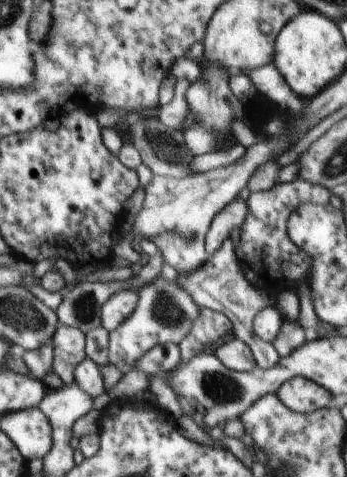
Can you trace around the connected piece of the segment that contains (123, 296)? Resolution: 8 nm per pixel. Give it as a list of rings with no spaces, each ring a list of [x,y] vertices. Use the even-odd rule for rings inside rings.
[[[124,290],[113,295],[103,305],[102,327],[109,332],[118,329],[136,311],[139,301],[140,293],[134,290]]]

